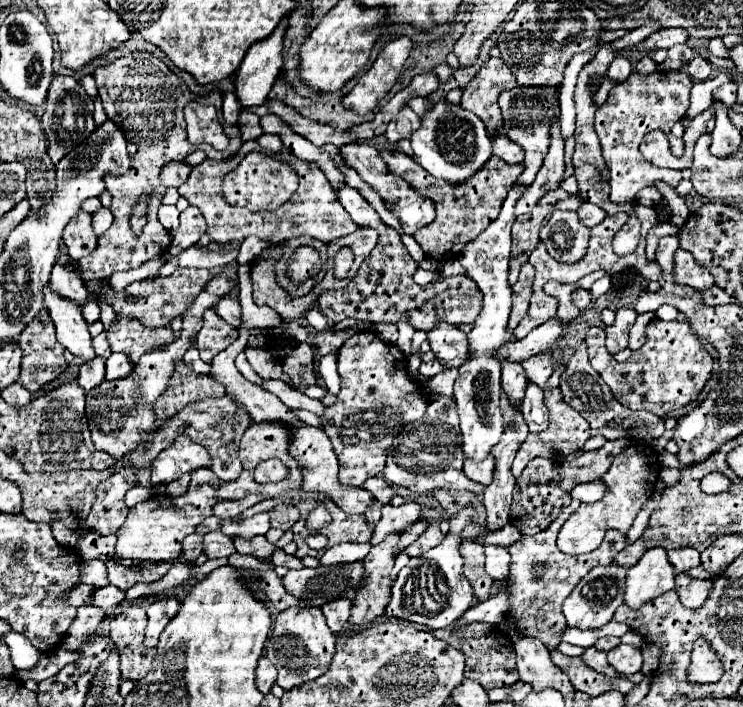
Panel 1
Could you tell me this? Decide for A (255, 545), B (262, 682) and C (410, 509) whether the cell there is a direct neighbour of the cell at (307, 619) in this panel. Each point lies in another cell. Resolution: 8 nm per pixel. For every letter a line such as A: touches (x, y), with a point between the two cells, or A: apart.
A: apart
B: touches (273, 665)
C: apart

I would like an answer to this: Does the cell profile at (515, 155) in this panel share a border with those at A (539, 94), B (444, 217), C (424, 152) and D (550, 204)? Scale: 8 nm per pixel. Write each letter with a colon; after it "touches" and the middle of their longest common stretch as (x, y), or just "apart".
A: touches (515, 143)
B: touches (506, 161)
C: touches (491, 145)
D: apart

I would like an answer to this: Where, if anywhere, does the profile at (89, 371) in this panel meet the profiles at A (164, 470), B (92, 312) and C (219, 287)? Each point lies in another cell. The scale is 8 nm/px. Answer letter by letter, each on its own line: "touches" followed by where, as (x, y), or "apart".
A: apart
B: apart
C: touches (95, 386)

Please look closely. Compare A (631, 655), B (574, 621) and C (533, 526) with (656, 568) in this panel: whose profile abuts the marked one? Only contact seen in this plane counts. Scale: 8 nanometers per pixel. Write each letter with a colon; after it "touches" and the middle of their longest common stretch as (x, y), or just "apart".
A: apart
B: touches (625, 585)
C: apart

